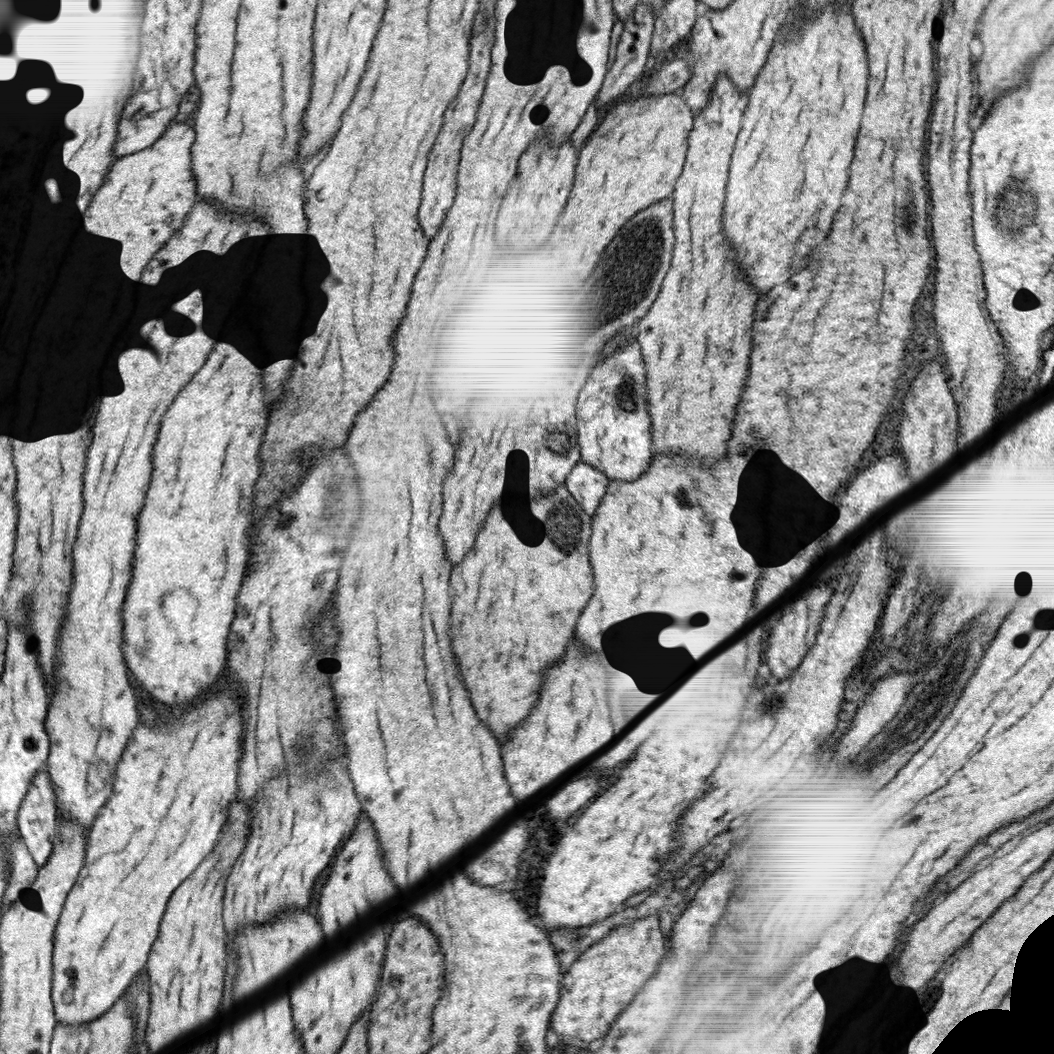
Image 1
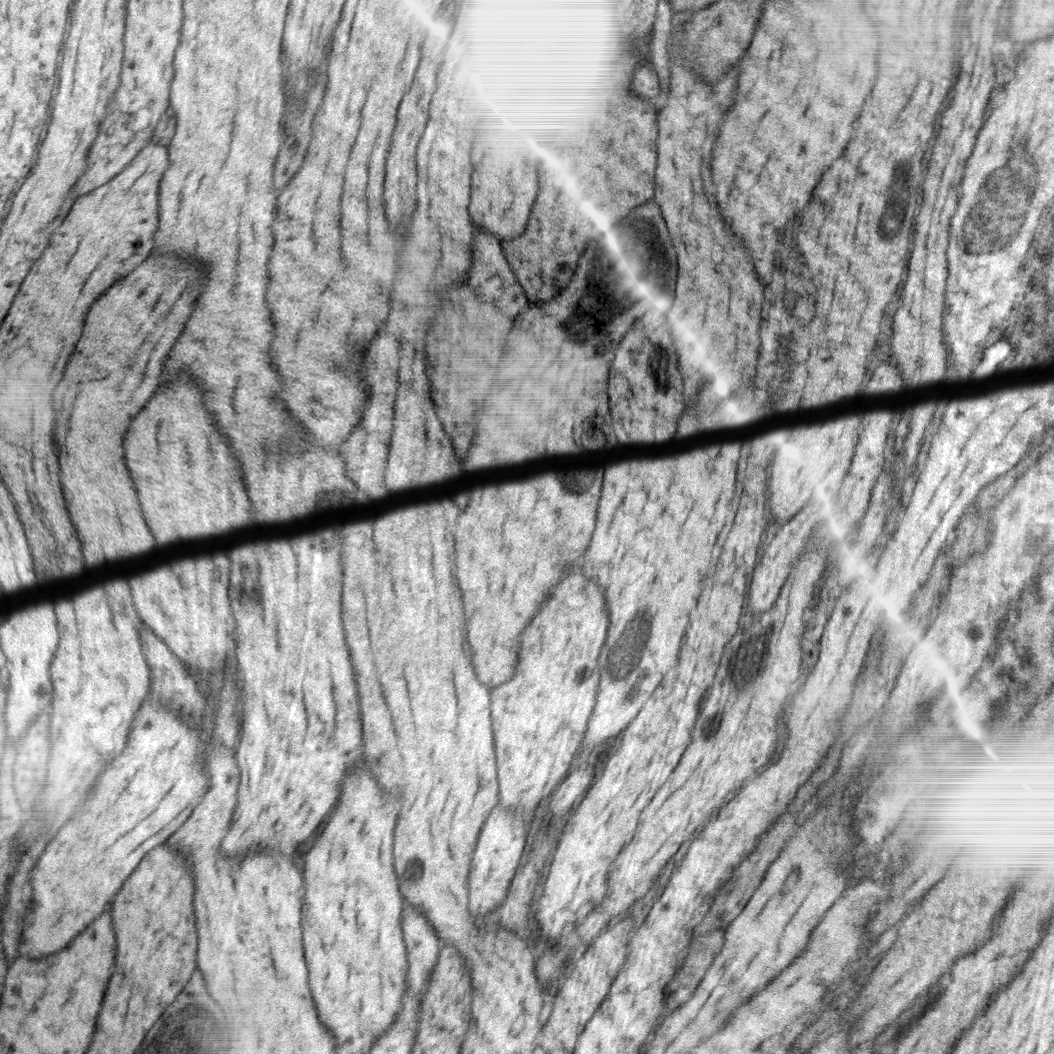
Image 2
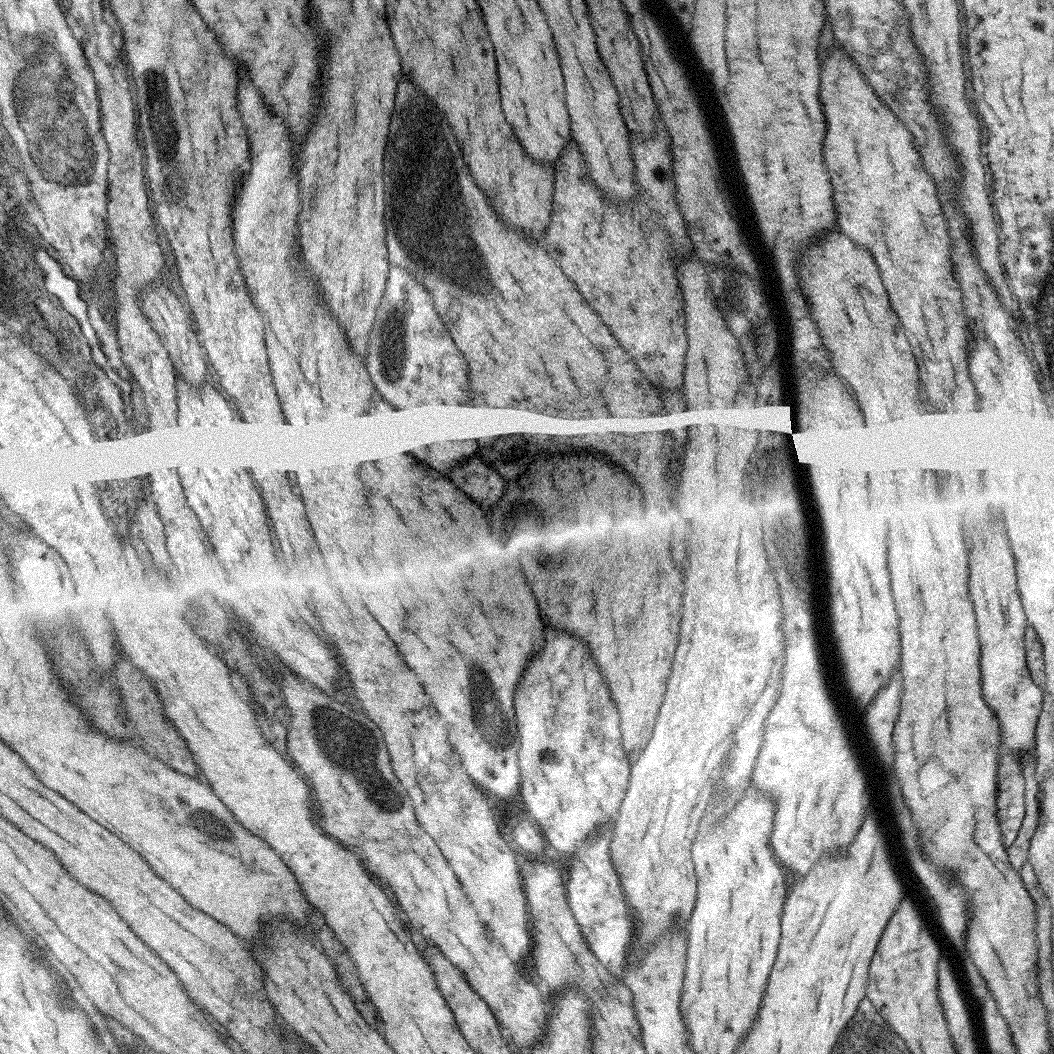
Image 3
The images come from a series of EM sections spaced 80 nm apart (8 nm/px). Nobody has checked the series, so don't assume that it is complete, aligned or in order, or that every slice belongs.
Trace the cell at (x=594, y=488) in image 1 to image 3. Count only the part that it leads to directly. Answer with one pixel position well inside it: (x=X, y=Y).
(x=474, y=479)

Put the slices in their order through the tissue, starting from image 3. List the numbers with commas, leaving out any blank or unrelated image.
3, 2, 1

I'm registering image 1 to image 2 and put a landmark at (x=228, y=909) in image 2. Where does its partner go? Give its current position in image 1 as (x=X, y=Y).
(x=252, y=950)

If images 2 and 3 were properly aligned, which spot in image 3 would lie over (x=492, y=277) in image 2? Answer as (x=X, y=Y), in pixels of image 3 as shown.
(x=576, y=224)

